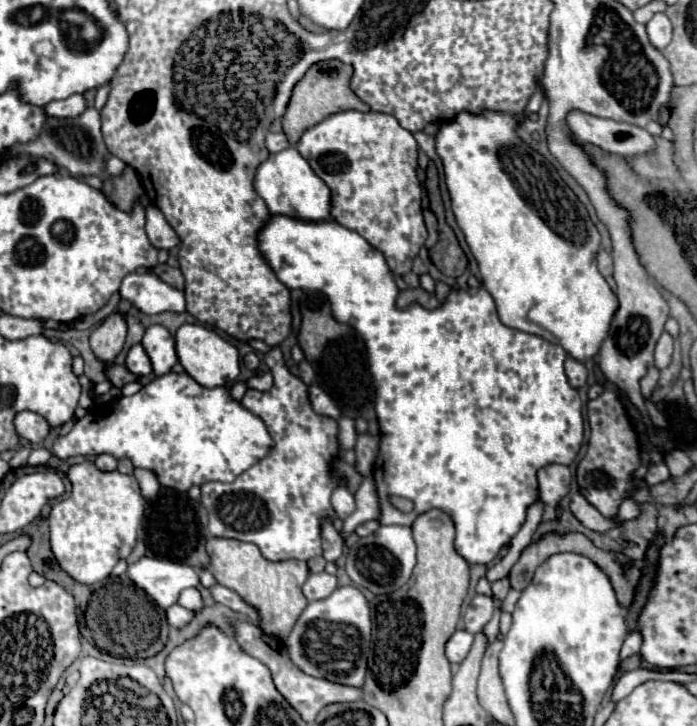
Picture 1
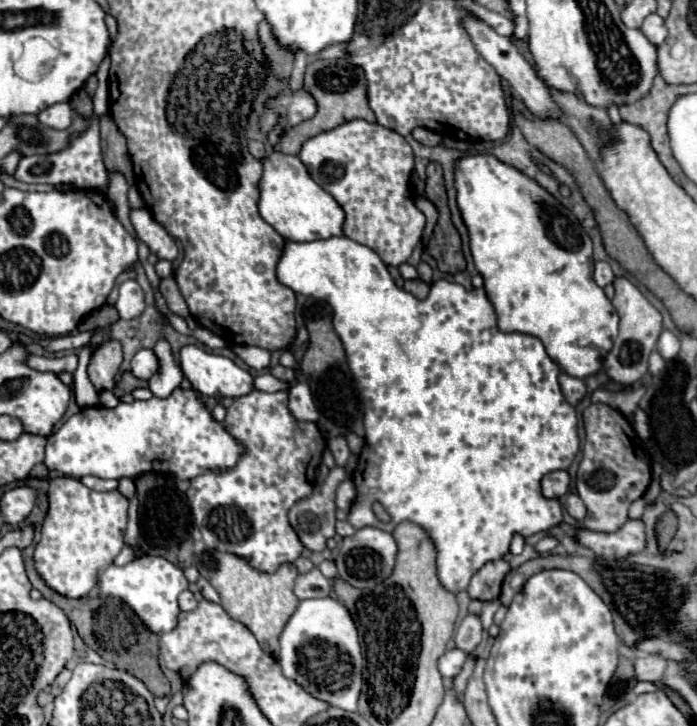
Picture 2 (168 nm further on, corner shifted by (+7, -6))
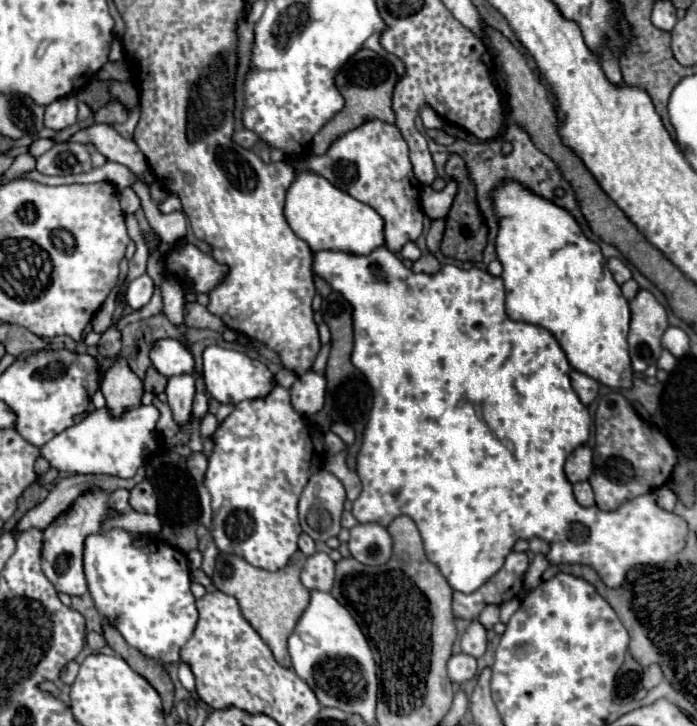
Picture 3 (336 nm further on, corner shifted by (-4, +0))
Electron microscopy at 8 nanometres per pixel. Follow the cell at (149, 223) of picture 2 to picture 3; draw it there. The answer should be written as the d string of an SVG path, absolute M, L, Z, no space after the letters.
M126 187L126 189L120 191L120 203L122 203L124 213L134 213L134 211L140 209L138 197L136 197L136 193L134 193L130 187Z

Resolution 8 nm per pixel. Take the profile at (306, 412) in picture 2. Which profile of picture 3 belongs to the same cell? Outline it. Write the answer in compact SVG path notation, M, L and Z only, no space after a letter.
M304 373L296 379L296 383L290 389L292 405L302 415L314 415L324 405L324 393L326 393L326 381L320 373Z

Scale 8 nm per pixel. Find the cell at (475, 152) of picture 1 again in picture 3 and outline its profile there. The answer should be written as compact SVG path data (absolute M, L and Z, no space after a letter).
M504 179L504 183L492 191L492 207L496 215L500 215L496 255L504 267L502 281L506 287L508 317L548 329L576 371L596 379L606 387L630 389L632 367L626 343L630 309L620 285L612 279L608 269L604 275L606 259L600 247L584 235L582 227L572 215L568 215L568 211L564 211L564 207L556 207L556 203L548 203L548 199L540 199L540 195L528 191L528 187L512 179Z

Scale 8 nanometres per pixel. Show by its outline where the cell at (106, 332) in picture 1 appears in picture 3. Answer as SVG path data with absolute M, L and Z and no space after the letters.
M120 357L106 371L100 389L106 397L106 407L114 415L120 415L124 409L140 405L142 381L132 373L128 363L124 363L124 359Z

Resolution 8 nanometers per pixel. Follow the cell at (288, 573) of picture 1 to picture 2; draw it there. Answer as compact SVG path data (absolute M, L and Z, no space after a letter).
M203 551L195 559L195 567L219 593L221 607L235 621L241 621L257 637L265 653L277 657L279 635L299 605L299 599L293 593L297 567L293 563L285 563L275 573L257 573L249 563L241 561L241 557L233 557L231 553L217 553L217 551Z

